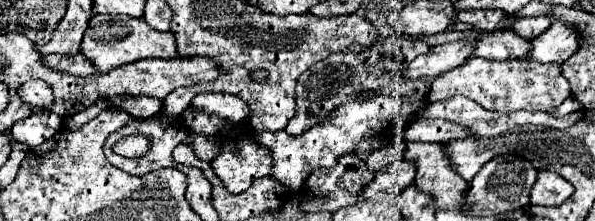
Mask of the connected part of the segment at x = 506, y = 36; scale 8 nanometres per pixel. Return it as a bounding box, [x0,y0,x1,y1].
[475,31,531,59]

